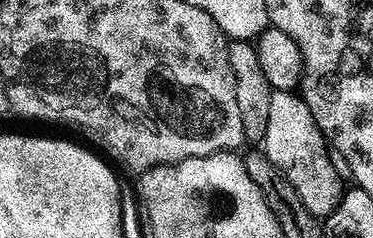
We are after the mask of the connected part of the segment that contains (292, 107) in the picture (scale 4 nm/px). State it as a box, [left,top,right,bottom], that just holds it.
[261,90,345,219]

